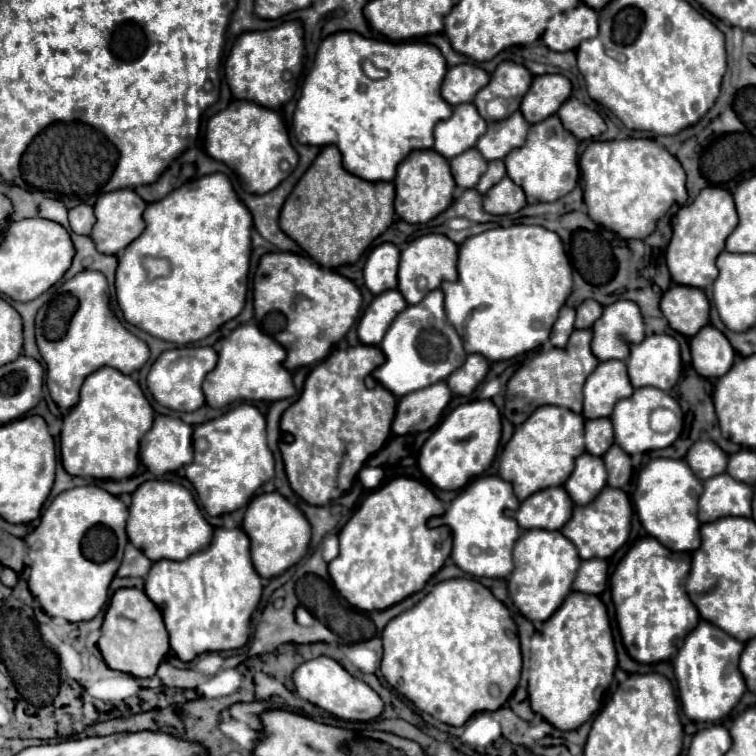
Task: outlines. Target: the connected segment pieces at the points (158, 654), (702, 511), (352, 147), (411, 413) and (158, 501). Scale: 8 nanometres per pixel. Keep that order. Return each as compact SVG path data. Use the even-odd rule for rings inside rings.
M135 587L117 589L109 601L97 647L111 669L129 673L133 677L155 675L159 663L169 653L169 639L161 611L157 609L157 605L153 605L153 601L149 601L149 597L145 597L141 589Z
M727 473L711 477L703 483L705 491L699 497L697 519L709 523L721 517L751 517L751 499L753 487L733 481Z
M341 31L341 33L333 33L329 37L325 37L325 41L319 45L317 49L317 57L315 57L315 65L313 69L309 71L305 83L303 83L303 91L301 91L301 99L297 101L297 109L295 109L295 115L293 115L293 131L295 131L295 137L299 143L303 145L317 145L317 147L325 147L325 145L335 145L341 155L343 155L343 167L365 179L365 181L393 181L395 179L395 171L397 171L397 165L415 149L431 149L433 147L433 127L437 121L449 117L451 111L451 105L441 97L441 81L447 73L447 63L445 63L445 57L441 55L441 51L435 47L435 45L429 45L429 43L419 43L419 41L401 41L401 43L393 43L393 41L379 41L379 39L367 39L359 33L353 33L353 31ZM365 59L371 59L375 63L375 67L379 69L385 69L387 71L387 77L385 79L369 79L361 65Z
M445 381L429 385L429 389L419 389L417 393L409 393L409 397L401 397L393 421L393 433L407 435L431 429L441 419L449 399L451 399L451 389L447 387Z
M151 479L137 487L133 493L133 501L129 507L129 519L127 519L127 535L137 549L143 553L147 551L147 557L151 561L159 559L185 559L195 551L201 551L209 545L213 527L207 523L207 519L201 515L193 493L185 489L179 483L165 481L165 479Z

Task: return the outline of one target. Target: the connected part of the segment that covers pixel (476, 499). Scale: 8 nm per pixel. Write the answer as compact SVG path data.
M497 475L477 477L461 489L443 515L445 525L453 531L451 559L455 565L475 577L507 577L513 571L513 545L519 537L519 525L515 521L517 509L519 501L513 485Z

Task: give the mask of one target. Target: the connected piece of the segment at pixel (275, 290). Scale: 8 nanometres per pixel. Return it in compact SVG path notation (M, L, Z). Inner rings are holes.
M275 251L261 257L253 277L253 301L255 301L255 321L261 327L261 331L271 335L285 347L287 351L285 367L289 371L323 361L351 329L361 309L361 293L353 285L353 281L327 267L321 267L317 261L309 257L297 253L285 253L285 251Z

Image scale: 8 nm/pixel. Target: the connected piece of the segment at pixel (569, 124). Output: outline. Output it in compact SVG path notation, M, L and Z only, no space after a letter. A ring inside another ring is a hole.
M569 97L569 101L561 105L557 115L561 117L565 129L569 129L577 139L591 139L605 131L605 121L601 119L601 115L575 97Z

